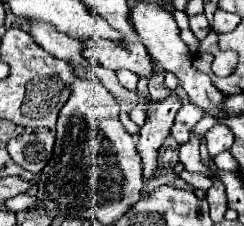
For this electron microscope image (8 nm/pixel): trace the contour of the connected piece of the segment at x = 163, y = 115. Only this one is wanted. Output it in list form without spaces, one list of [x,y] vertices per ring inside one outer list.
[[[173,92],[165,100],[151,102],[147,108],[147,122],[137,136],[137,150],[143,158],[145,178],[153,178],[157,166],[157,152],[165,142],[165,138],[169,136],[169,130],[175,122],[175,114],[179,112],[181,104],[183,104],[181,98]]]

